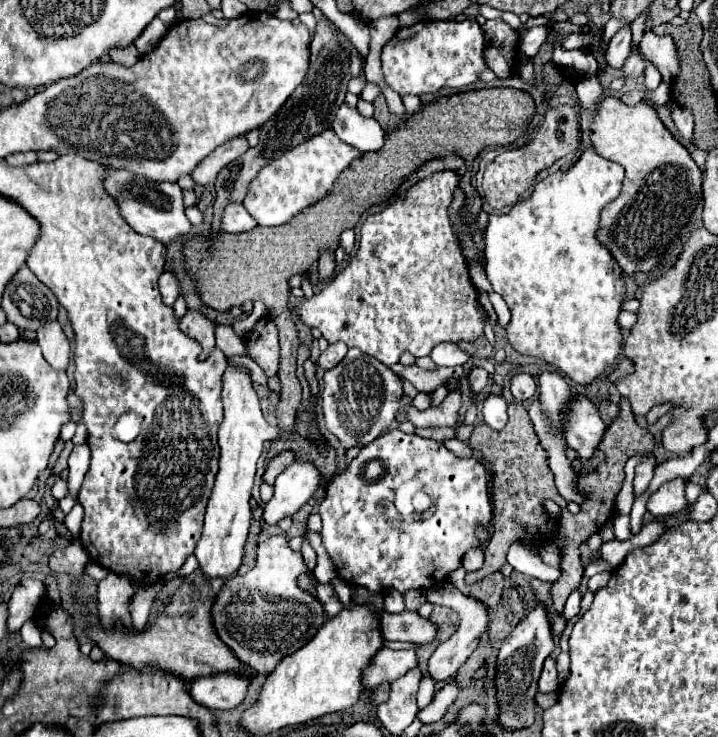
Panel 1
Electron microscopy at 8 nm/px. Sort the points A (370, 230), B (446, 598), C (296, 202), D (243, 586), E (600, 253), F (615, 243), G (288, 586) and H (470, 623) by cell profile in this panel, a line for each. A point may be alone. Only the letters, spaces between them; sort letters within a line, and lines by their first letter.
A
B H
C
D G
E
F

